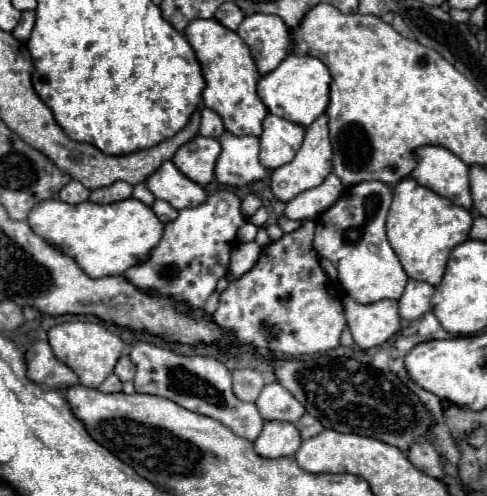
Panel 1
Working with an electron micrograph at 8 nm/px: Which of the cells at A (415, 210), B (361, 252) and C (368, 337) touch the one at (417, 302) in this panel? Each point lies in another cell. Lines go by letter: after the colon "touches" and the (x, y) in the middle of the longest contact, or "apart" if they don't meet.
A: touches (424, 281)
B: touches (403, 290)
C: touches (399, 311)

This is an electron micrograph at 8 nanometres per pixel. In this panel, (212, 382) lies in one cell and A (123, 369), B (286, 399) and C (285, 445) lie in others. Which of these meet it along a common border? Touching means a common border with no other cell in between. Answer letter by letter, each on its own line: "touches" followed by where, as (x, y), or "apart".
A: touches (132, 364)
B: touches (259, 412)
C: touches (260, 432)

